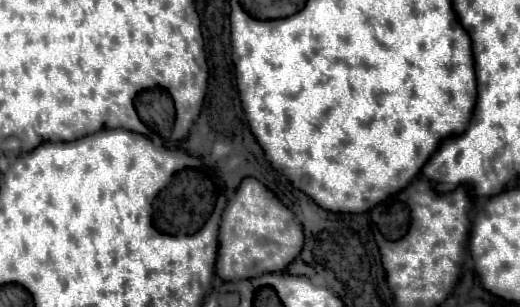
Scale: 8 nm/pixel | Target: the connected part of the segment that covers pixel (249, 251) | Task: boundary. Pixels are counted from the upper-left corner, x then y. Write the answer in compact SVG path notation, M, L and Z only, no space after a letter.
M246 177L224 209L216 273L226 281L250 279L266 271L284 271L302 251L304 231L292 211L258 179Z

